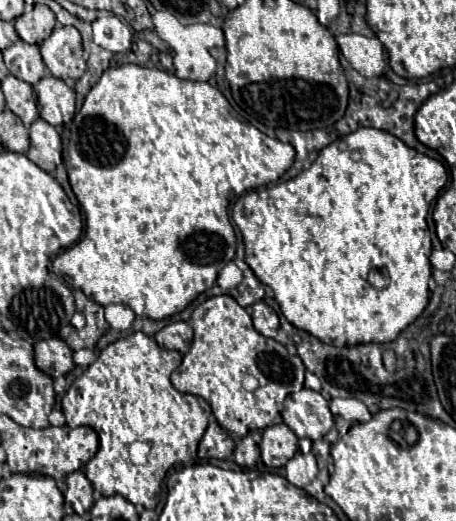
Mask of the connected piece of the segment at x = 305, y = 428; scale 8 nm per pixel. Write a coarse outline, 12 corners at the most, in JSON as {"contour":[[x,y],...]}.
{"contour":[[302,389],[282,419],[298,437],[322,439],[334,425],[322,393]]}

